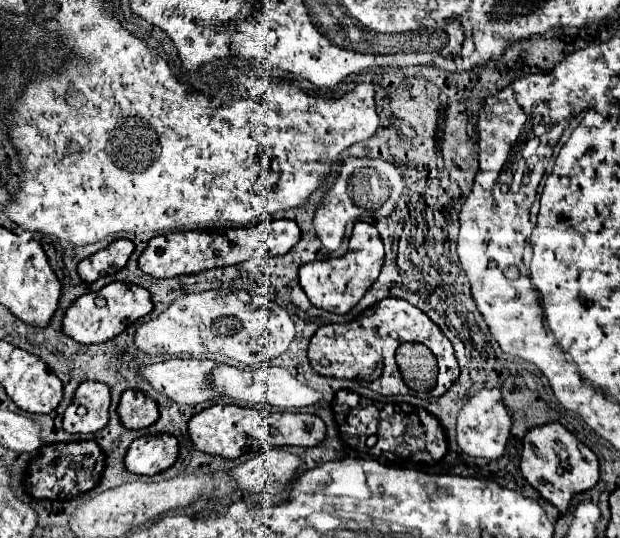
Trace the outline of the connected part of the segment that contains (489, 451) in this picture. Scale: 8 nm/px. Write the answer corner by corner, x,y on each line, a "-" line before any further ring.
484,388
462,406
458,414
458,424
456,424
456,442
460,450
468,456
498,460
504,454
506,442
510,438
510,424
512,424
512,418
508,408
502,404
500,390

